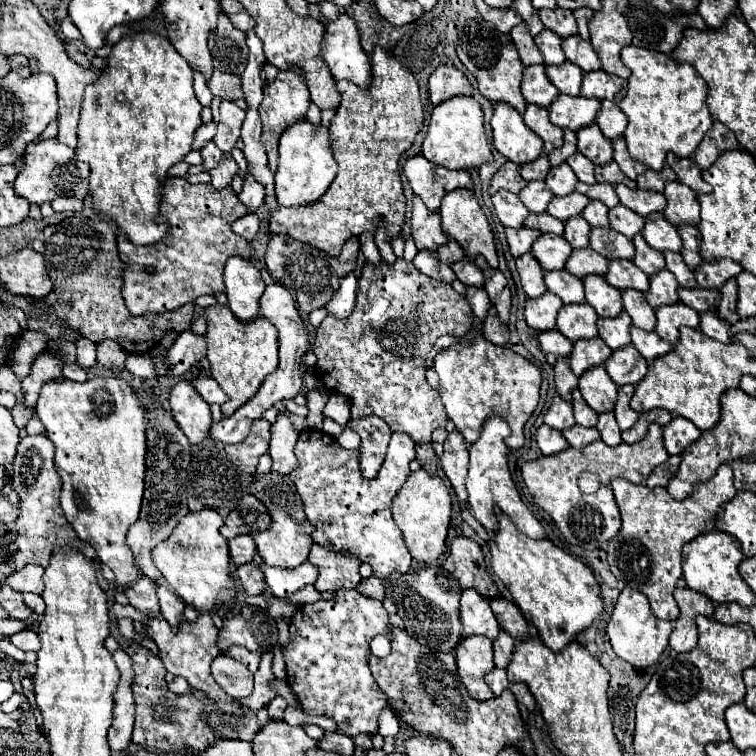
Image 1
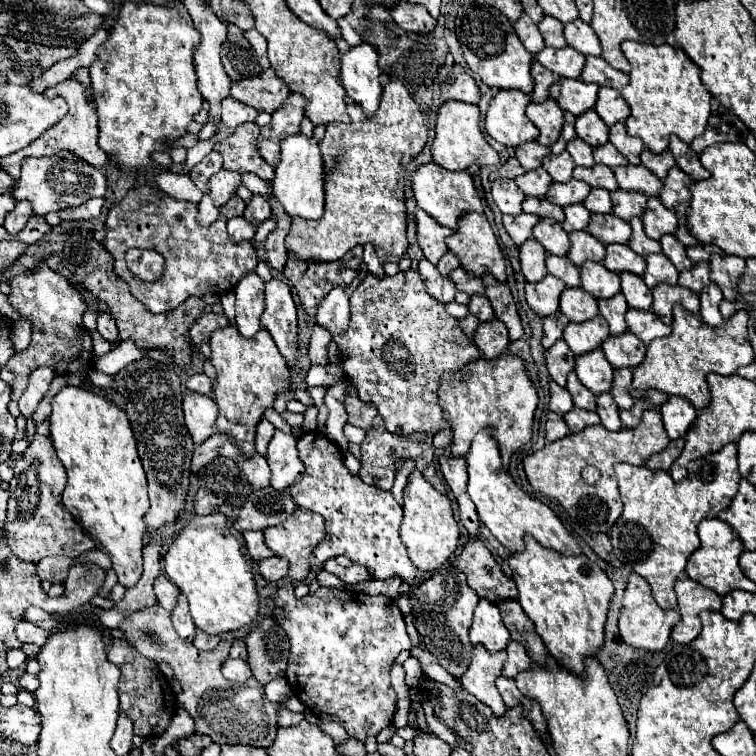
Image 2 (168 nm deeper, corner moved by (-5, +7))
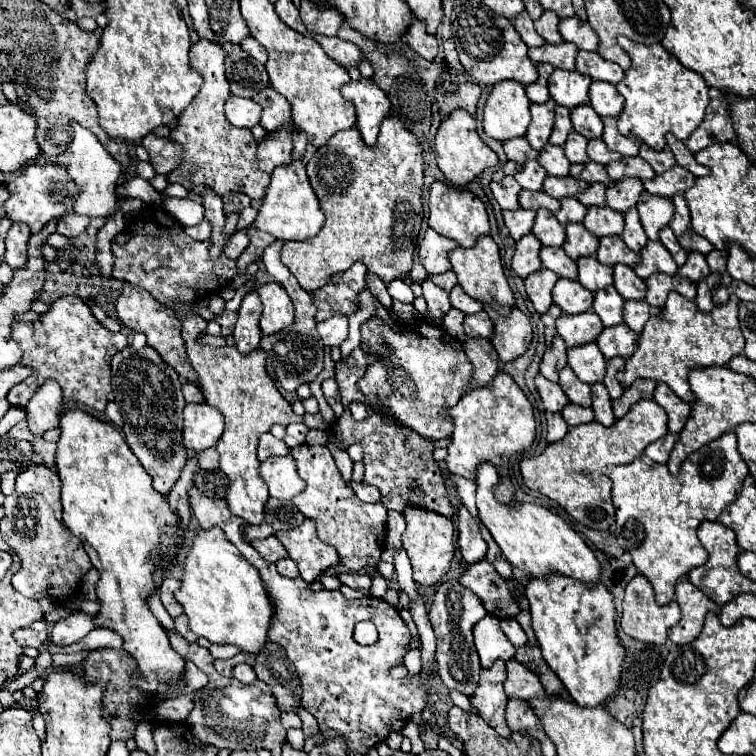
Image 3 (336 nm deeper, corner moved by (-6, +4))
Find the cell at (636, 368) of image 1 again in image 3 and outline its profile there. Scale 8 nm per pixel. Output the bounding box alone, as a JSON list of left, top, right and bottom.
[595,323,637,359]

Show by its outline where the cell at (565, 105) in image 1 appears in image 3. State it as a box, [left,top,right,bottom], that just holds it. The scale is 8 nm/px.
[549,69,593,109]

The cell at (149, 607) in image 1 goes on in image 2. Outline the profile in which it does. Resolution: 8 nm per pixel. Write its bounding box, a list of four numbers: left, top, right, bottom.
[154,574,178,612]

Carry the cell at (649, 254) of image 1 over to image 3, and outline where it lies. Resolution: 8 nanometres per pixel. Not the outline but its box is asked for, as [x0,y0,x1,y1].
[621,207,647,251]

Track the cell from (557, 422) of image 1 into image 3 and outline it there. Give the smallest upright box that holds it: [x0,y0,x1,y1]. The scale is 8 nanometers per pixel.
[535,375,569,411]

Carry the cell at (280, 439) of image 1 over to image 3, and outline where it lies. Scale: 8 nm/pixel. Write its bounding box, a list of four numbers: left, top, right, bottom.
[259,457,305,499]

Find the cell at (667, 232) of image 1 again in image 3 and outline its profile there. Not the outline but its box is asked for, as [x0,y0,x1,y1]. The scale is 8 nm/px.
[637,191,673,239]

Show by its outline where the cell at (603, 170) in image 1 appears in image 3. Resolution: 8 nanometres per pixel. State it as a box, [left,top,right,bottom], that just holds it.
[587,139,621,165]

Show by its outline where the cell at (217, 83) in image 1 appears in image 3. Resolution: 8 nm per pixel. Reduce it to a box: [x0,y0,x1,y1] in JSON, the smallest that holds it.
[255,87,293,135]

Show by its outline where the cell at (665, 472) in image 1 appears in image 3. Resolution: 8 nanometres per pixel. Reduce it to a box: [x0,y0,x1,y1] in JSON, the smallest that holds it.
[643,433,679,463]

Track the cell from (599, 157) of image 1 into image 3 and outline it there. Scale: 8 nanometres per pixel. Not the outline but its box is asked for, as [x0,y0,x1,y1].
[571,105,603,139]

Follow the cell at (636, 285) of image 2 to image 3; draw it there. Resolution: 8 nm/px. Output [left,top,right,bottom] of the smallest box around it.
[613,265,647,301]

